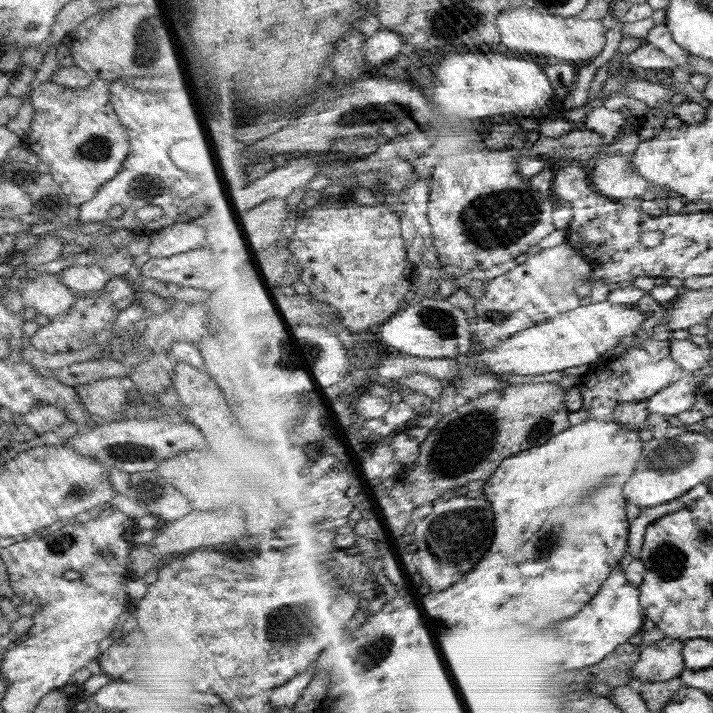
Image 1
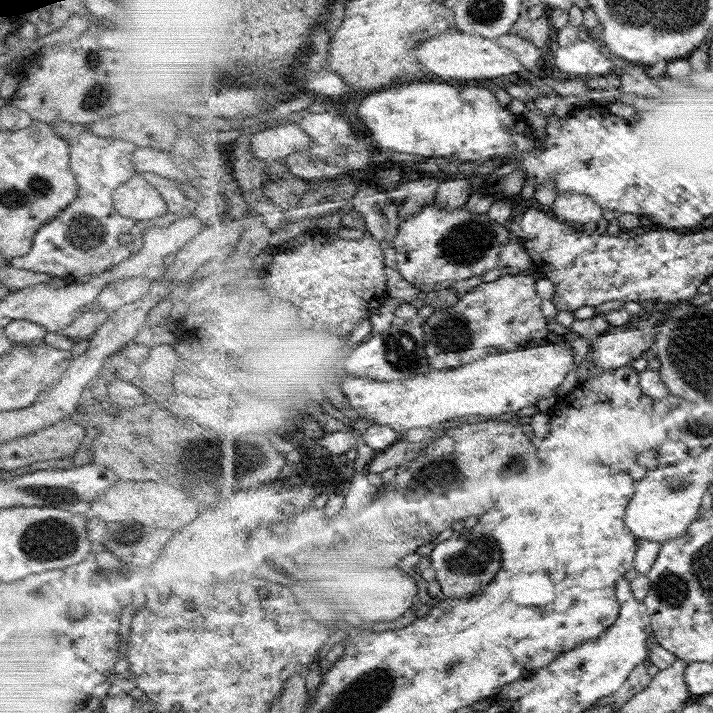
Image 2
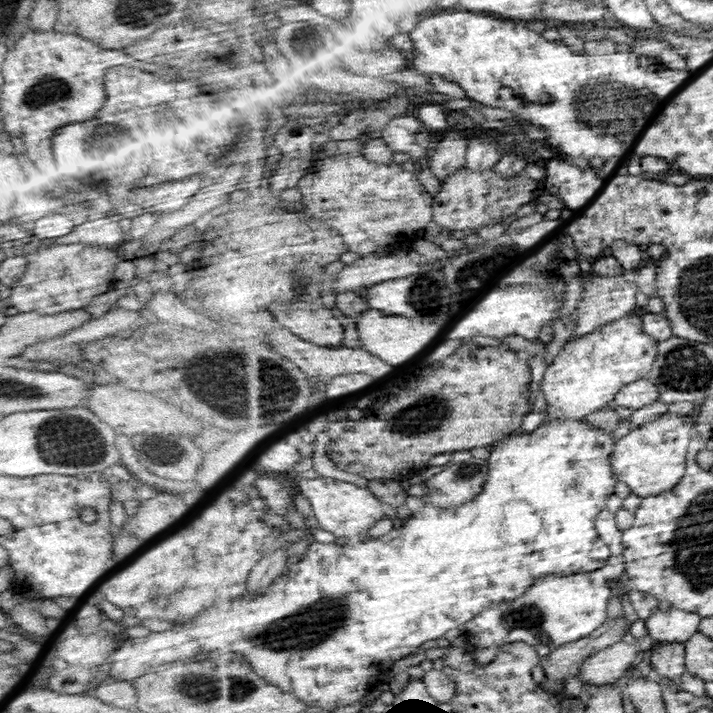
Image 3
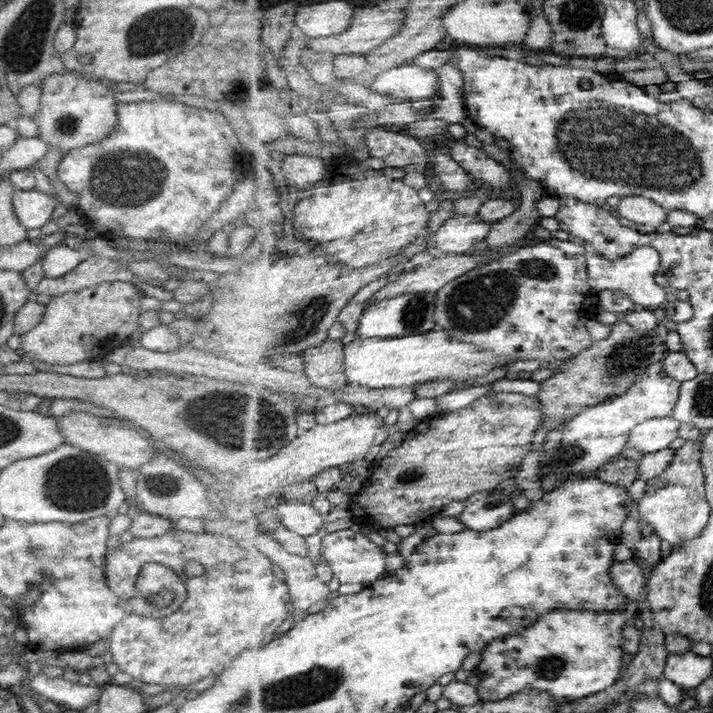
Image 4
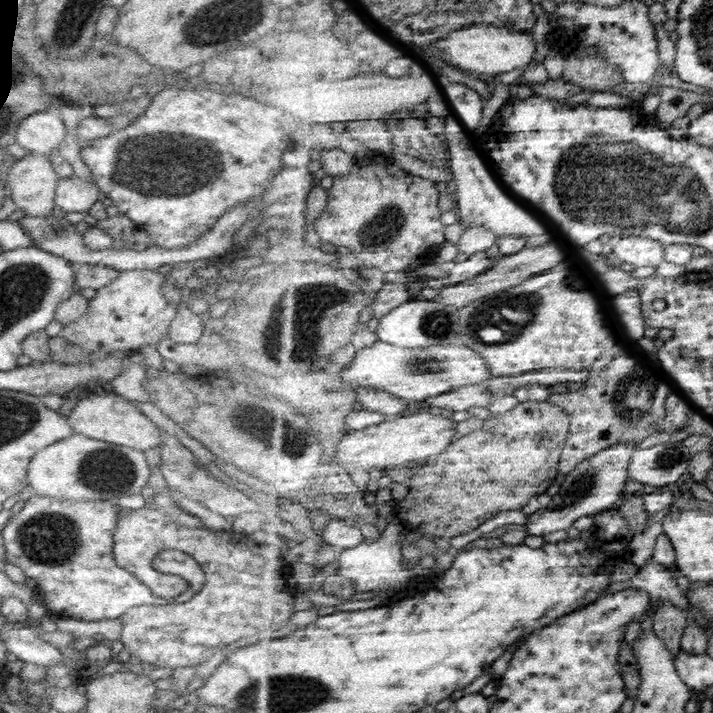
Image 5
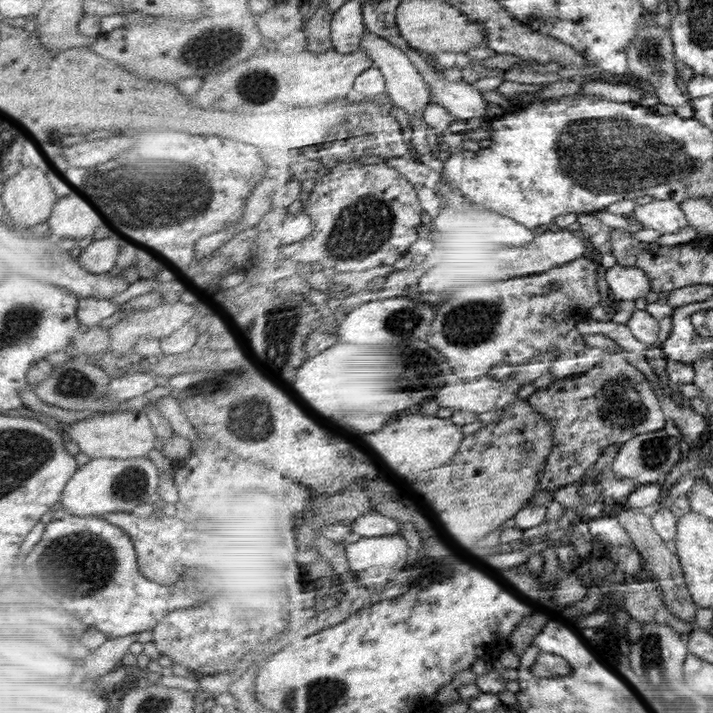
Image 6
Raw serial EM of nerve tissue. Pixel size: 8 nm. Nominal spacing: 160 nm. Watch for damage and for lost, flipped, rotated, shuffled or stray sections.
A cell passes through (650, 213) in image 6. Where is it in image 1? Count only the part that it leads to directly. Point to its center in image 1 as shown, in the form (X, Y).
(614, 179)

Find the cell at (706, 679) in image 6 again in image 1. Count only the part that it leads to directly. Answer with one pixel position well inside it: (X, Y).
(699, 653)

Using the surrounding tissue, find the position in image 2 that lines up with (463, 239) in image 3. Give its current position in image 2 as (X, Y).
(423, 296)

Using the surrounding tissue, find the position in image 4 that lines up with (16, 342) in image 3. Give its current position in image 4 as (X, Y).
(19, 384)

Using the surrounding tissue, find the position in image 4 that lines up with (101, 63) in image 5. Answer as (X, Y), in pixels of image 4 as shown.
(60, 70)

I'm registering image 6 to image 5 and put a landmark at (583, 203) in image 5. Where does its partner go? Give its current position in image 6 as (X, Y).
(596, 171)

